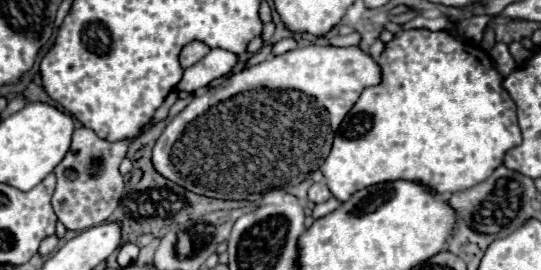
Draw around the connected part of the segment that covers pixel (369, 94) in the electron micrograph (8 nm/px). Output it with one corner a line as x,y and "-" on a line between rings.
412,28
412,30
400,30
394,34
394,38
384,46
380,58
376,60
380,70
382,70
382,80
380,84
372,86
372,88
366,88
358,102
352,106
352,112
346,114
346,118
342,120
336,136
334,136
334,144
332,144
332,152
330,156
326,158
326,162
320,166
326,182
328,182
328,188
330,192
346,202
356,190
362,190
362,188
368,188
372,184
380,184
380,182
390,182
390,180
418,180
422,184
426,184
432,192
436,192
438,196
442,194
454,194
454,192
460,192
460,190
466,190
466,188
472,188
480,182
484,182
504,160
504,154
518,146
522,142
522,134
520,134
520,128
518,128
518,120
516,120
516,104
514,100
508,96
508,92
504,90
502,86
502,76
496,72
494,68
494,62
492,58
482,50
478,48
476,44
468,42
468,40
456,40
450,32
446,30
438,30
438,32
432,32
432,30
426,30
426,28

